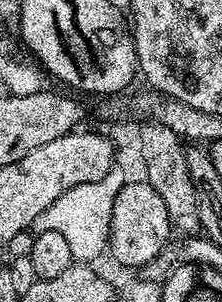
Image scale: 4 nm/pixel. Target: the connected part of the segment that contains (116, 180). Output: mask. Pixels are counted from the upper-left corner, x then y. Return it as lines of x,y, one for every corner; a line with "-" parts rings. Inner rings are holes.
113,168
103,179
95,183
83,183
79,187
71,187
43,215
37,217
36,228
40,231
57,231
67,239
71,247
74,262
93,263
100,253
106,252
109,243
109,228
111,227
111,211
115,207
115,195
125,186
126,174
120,173
120,168

